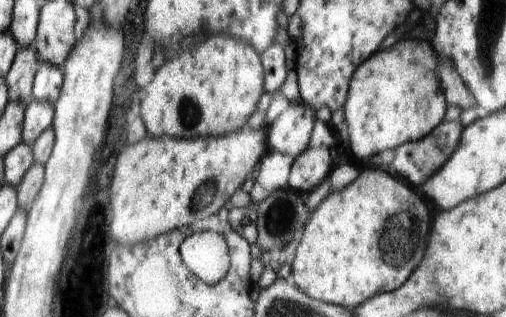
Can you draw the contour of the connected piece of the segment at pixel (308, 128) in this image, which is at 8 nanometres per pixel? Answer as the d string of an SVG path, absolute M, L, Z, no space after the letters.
M306 103L291 105L269 126L267 145L269 153L290 155L295 160L308 149L316 121L316 112Z

